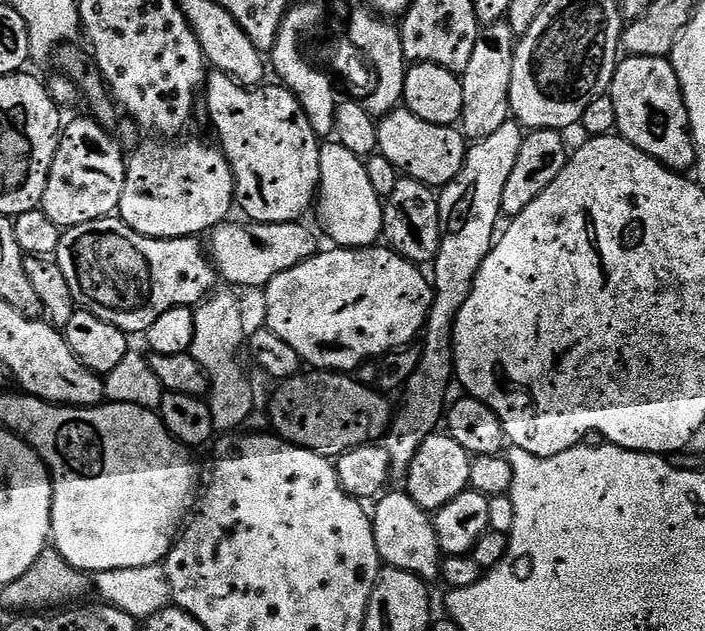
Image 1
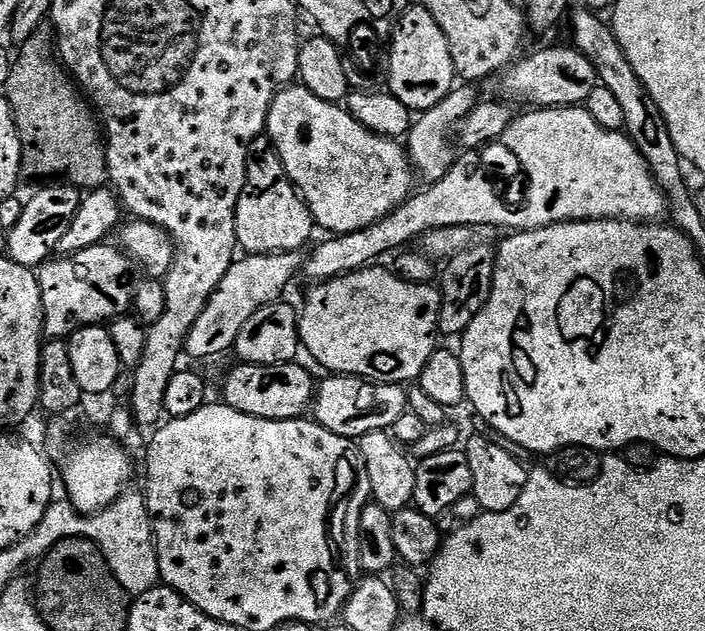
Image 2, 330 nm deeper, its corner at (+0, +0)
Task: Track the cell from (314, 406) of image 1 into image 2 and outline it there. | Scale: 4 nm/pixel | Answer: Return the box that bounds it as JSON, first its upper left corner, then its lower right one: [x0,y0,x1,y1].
[223,363,318,420]

